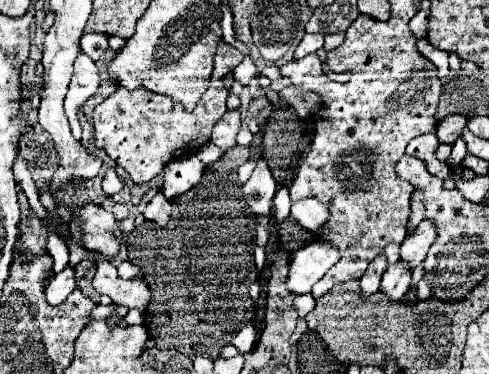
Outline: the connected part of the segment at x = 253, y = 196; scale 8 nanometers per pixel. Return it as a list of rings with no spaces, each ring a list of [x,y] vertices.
[[[264,158],[256,162],[256,168],[242,190],[244,190],[246,204],[254,214],[266,214],[266,216],[270,214],[272,198],[276,194],[276,180],[272,178],[272,172]]]

